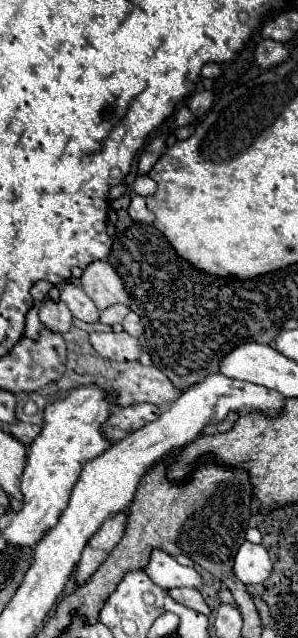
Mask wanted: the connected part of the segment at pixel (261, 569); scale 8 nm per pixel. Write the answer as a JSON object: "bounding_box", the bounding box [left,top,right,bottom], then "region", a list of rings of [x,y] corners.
{"bounding_box":[234,541,272,585],"region":[[[244,541],[236,553],[234,575],[246,585],[258,585],[268,579],[272,571],[272,561],[262,545]]]}

